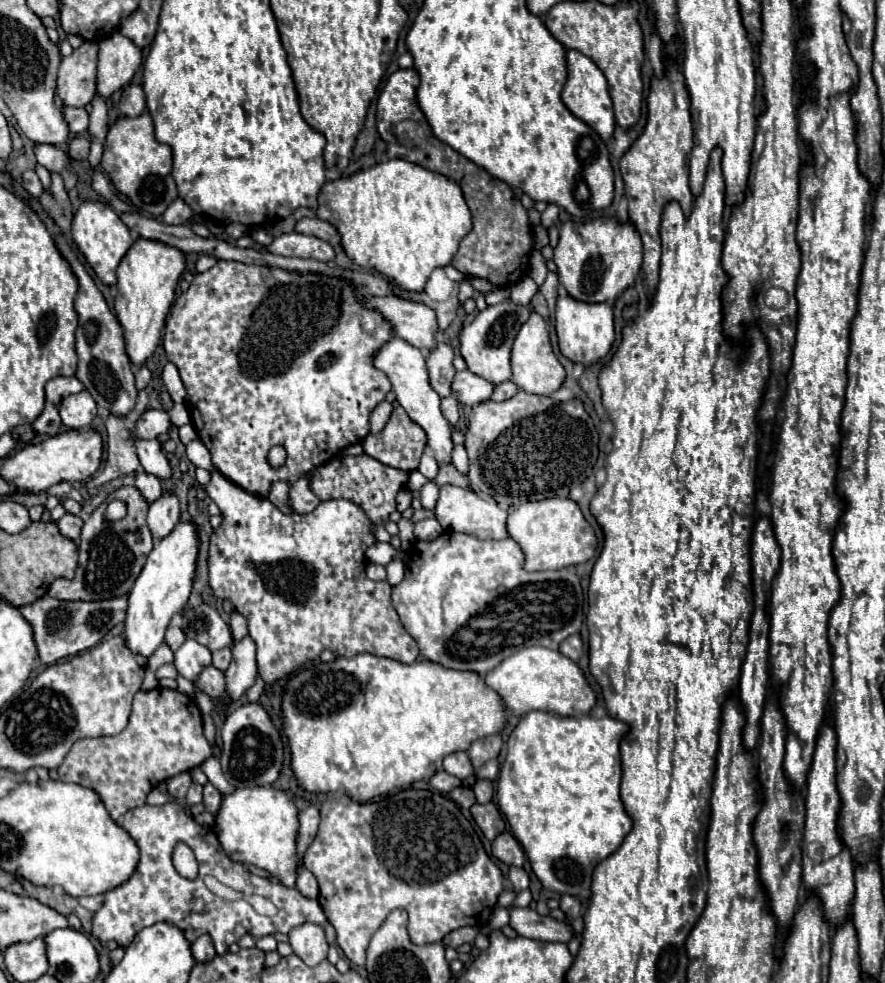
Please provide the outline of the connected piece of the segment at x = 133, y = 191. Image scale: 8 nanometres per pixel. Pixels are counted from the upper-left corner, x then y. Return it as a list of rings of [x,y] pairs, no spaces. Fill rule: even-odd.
[[[143,112],[135,118],[119,116],[115,120],[107,134],[101,168],[109,174],[113,186],[121,194],[125,194],[137,210],[147,210],[151,216],[161,216],[165,208],[177,198],[177,186],[171,174],[173,172],[171,148],[155,140],[149,112]]]

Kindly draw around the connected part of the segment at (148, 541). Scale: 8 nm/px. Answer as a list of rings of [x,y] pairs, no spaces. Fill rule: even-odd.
[[[123,486],[123,488],[119,488],[119,490],[115,490],[111,496],[109,496],[109,500],[107,502],[103,502],[91,516],[89,516],[89,520],[83,524],[83,530],[81,530],[81,538],[79,538],[79,564],[77,564],[77,572],[75,572],[75,578],[73,580],[65,580],[65,578],[57,578],[51,586],[49,586],[49,596],[51,598],[57,598],[57,600],[105,600],[105,598],[115,598],[115,596],[121,596],[121,594],[127,594],[131,588],[133,588],[133,584],[135,584],[135,580],[137,580],[137,576],[139,576],[139,572],[143,570],[143,564],[145,564],[145,560],[147,560],[147,556],[149,556],[149,552],[151,552],[151,548],[153,548],[153,536],[151,536],[151,530],[149,530],[149,526],[147,526],[147,522],[145,522],[145,516],[147,516],[147,508],[149,508],[149,504],[145,502],[145,498],[143,498],[143,494],[135,488],[135,486]],[[111,500],[121,500],[121,502],[125,502],[127,504],[127,516],[125,518],[121,518],[121,520],[107,520],[105,518],[105,510],[107,510],[107,502],[111,502]]]

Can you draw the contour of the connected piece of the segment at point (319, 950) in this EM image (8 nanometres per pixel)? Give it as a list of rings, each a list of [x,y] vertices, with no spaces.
[[[301,924],[289,932],[289,944],[293,952],[307,964],[315,966],[327,958],[329,942],[325,938],[325,930],[319,924]]]

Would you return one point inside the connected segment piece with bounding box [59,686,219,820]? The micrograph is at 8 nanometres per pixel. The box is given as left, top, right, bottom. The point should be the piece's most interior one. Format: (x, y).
(164, 737)

